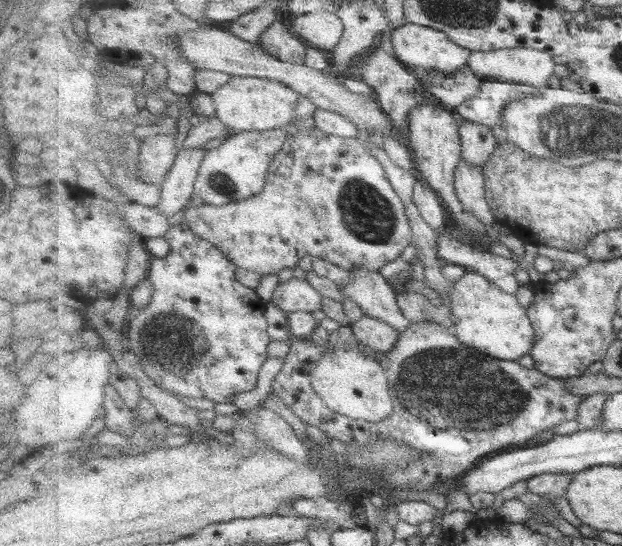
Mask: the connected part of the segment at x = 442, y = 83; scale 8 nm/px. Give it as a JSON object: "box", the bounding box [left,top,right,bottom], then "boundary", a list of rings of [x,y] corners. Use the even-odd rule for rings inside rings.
{"box":[426,66,485,109],"boundary":[[[471,66],[459,69],[453,77],[427,73],[426,89],[432,93],[444,107],[457,109],[481,91],[485,79],[479,77]]]}

